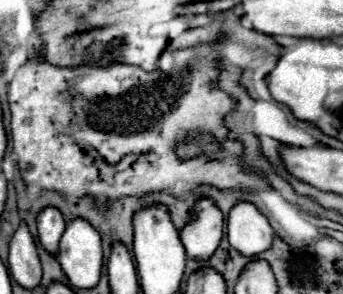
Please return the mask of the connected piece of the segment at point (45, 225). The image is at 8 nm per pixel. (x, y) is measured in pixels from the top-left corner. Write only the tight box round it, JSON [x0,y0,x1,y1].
[38,206,66,254]

